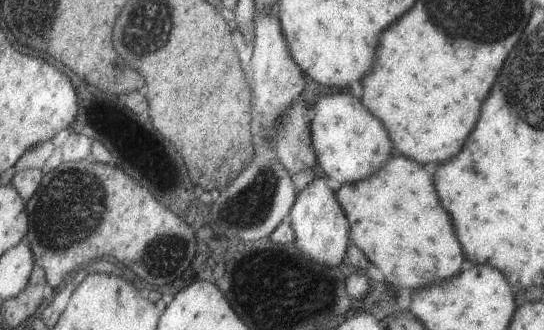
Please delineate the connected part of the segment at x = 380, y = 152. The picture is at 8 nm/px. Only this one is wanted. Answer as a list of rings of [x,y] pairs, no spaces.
[[[339,91],[319,97],[312,105],[313,118],[308,128],[319,167],[326,177],[339,183],[353,183],[375,173],[393,153],[387,131],[374,115],[349,92]]]

